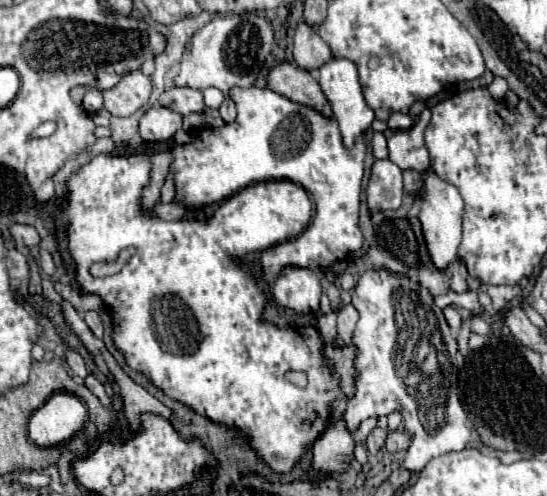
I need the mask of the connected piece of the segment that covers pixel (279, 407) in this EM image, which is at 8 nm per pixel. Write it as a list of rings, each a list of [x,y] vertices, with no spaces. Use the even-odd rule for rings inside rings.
[[[138,152],[138,154],[130,154],[130,156],[114,156],[114,154],[98,154],[94,156],[88,164],[84,164],[80,170],[76,170],[68,182],[66,182],[66,198],[64,202],[60,204],[62,208],[62,218],[64,218],[64,224],[68,226],[68,250],[70,250],[70,256],[72,260],[76,262],[76,280],[80,284],[80,288],[84,292],[90,292],[90,294],[96,294],[102,298],[106,310],[110,306],[110,316],[112,316],[112,324],[114,324],[114,330],[112,330],[112,342],[114,346],[122,352],[126,364],[132,368],[132,370],[138,370],[142,372],[148,380],[152,378],[152,384],[156,388],[160,388],[166,396],[190,406],[196,414],[200,416],[206,416],[210,418],[212,422],[216,424],[222,424],[222,426],[228,426],[228,428],[234,428],[238,430],[246,440],[248,444],[254,446],[256,454],[264,458],[264,462],[274,470],[274,472],[290,472],[296,462],[306,454],[306,450],[322,436],[322,432],[328,428],[330,424],[330,414],[332,414],[332,402],[342,394],[340,392],[340,378],[334,374],[332,370],[332,364],[324,358],[324,340],[318,332],[316,326],[298,326],[298,328],[278,328],[276,324],[268,322],[264,318],[264,302],[266,302],[266,296],[262,294],[262,290],[256,286],[254,278],[240,266],[234,262],[234,258],[242,258],[244,254],[248,252],[258,252],[258,250],[266,250],[282,240],[288,240],[288,238],[294,238],[298,236],[306,224],[310,222],[310,216],[312,216],[312,202],[306,194],[306,190],[302,186],[296,186],[294,182],[290,180],[268,180],[268,182],[258,182],[258,184],[252,184],[244,190],[240,190],[238,194],[226,198],[220,208],[208,218],[208,220],[176,220],[176,222],[164,222],[160,218],[154,218],[150,214],[146,214],[140,206],[140,198],[142,198],[142,190],[146,184],[150,184],[150,172],[152,172],[152,154],[150,152]],[[128,246],[134,246],[136,248],[136,254],[130,258],[130,262],[114,276],[102,276],[102,278],[94,278],[90,274],[90,266],[94,262],[114,262],[118,258],[118,254],[128,248]],[[288,370],[300,370],[308,376],[308,386],[302,390],[298,386],[294,386],[292,382],[286,380],[286,372]]]

